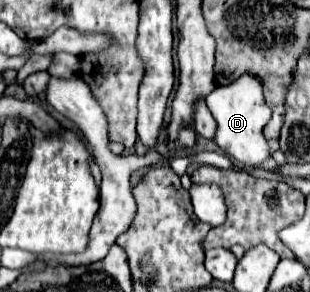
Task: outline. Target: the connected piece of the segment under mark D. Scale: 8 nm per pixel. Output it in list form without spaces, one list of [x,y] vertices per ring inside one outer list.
[[[241,74],[235,82],[217,86],[207,96],[205,104],[217,120],[215,142],[221,150],[245,166],[259,166],[269,158],[269,146],[261,130],[271,120],[271,108],[263,100],[263,82],[255,74]]]

